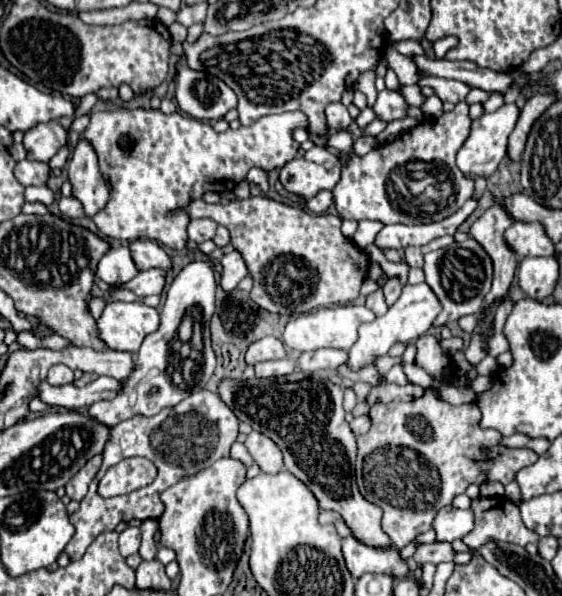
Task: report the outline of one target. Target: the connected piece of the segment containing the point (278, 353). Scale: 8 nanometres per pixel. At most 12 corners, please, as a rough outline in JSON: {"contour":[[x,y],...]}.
{"contour":[[263,337],[247,349],[247,363],[283,359],[285,345]]}

